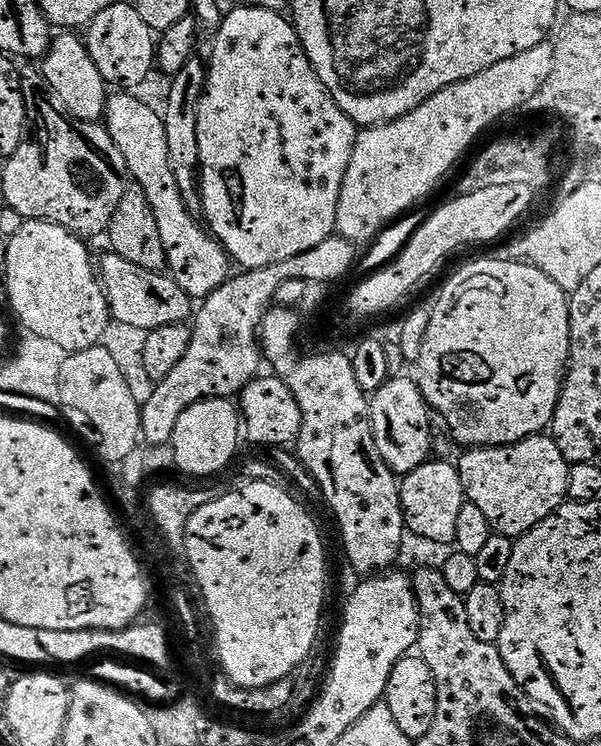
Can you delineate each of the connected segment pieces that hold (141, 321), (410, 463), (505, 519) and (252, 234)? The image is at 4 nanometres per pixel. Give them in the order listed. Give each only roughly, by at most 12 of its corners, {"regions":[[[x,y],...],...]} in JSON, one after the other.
{"regions":[[[113,252],[98,275],[115,321],[146,333],[187,323],[172,277]],[[388,378],[369,399],[375,448],[398,476],[434,440],[419,383]],[[551,435],[458,460],[467,502],[519,538],[566,503]],[[287,15],[223,17],[202,216],[241,269],[336,232],[358,125]]]}

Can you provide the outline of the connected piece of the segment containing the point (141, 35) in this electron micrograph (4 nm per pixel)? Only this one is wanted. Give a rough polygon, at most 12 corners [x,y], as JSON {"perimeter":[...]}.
{"perimeter":[[131,3],[87,26],[108,86],[136,90],[157,63],[157,37]]}

